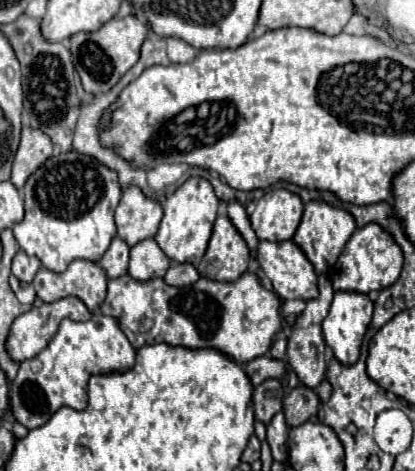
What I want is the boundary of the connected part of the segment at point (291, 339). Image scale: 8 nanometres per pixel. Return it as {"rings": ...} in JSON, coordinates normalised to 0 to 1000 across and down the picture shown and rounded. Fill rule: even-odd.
{"rings":[[[773,584],[769,588],[769,631],[754,639],[740,639],[735,660],[716,669],[701,711],[692,715],[692,771],[716,792],[720,809],[749,826],[759,826],[783,800],[783,724],[773,711],[773,688],[783,669],[790,667],[802,631],[805,616],[793,588]]]}

